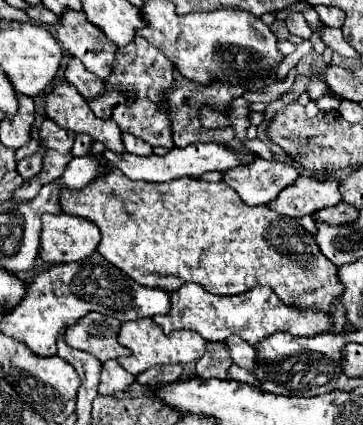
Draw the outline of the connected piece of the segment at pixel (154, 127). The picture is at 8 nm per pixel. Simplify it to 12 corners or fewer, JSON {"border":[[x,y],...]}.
{"border":[[142,37],[116,51],[100,119],[172,149],[162,95],[172,63]]}

